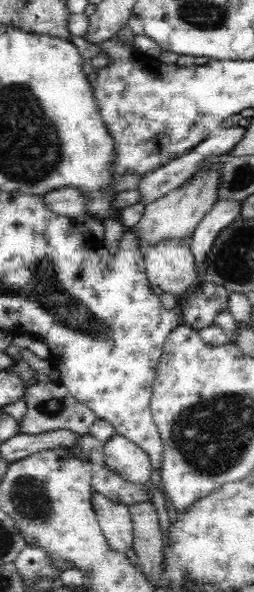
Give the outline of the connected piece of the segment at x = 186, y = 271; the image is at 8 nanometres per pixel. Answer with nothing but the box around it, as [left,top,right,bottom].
[144,239,196,298]

